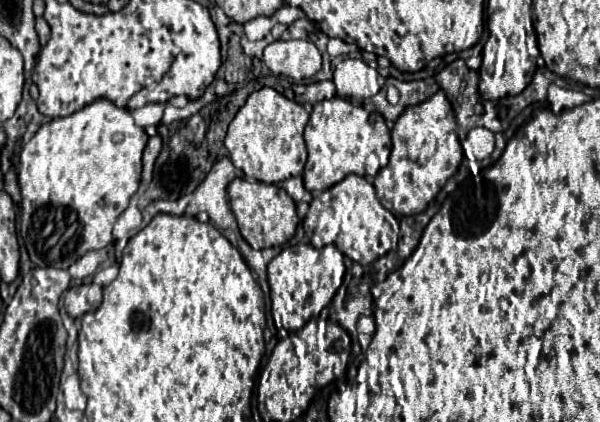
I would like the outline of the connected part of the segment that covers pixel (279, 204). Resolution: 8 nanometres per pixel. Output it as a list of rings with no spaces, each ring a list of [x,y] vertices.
[[[235,178],[229,184],[227,192],[231,196],[231,210],[237,218],[239,232],[253,250],[283,246],[287,240],[291,240],[291,236],[295,234],[295,228],[299,224],[299,216],[297,216],[293,198],[283,188],[279,188],[275,184]]]

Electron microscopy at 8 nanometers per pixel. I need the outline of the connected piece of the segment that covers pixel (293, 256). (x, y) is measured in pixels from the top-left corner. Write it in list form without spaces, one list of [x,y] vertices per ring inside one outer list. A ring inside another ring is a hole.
[[[295,244],[283,248],[283,252],[275,256],[267,268],[271,312],[276,328],[297,332],[309,318],[319,316],[343,284],[345,272],[344,254],[333,244],[321,249],[313,248],[311,244]]]

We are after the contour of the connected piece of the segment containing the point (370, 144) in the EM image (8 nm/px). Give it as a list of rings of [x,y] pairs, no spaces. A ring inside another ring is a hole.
[[[335,96],[331,100],[323,100],[323,102],[313,106],[309,124],[305,128],[305,144],[307,144],[307,152],[309,152],[309,158],[307,158],[307,164],[305,164],[305,170],[303,170],[305,188],[309,192],[323,192],[323,190],[331,188],[333,184],[337,184],[339,180],[343,180],[343,176],[347,176],[347,174],[373,178],[389,160],[391,132],[385,126],[385,118],[381,114],[367,112],[365,108],[353,106],[351,102]]]

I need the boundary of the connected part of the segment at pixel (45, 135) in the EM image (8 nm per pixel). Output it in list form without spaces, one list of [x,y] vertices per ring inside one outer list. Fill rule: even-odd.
[[[97,100],[71,116],[53,118],[51,122],[43,124],[29,142],[23,144],[17,166],[23,196],[21,238],[35,266],[67,270],[89,250],[101,250],[113,242],[113,224],[129,206],[131,196],[139,188],[143,168],[141,156],[147,140],[147,132],[133,122],[127,108],[119,108],[109,100]]]

